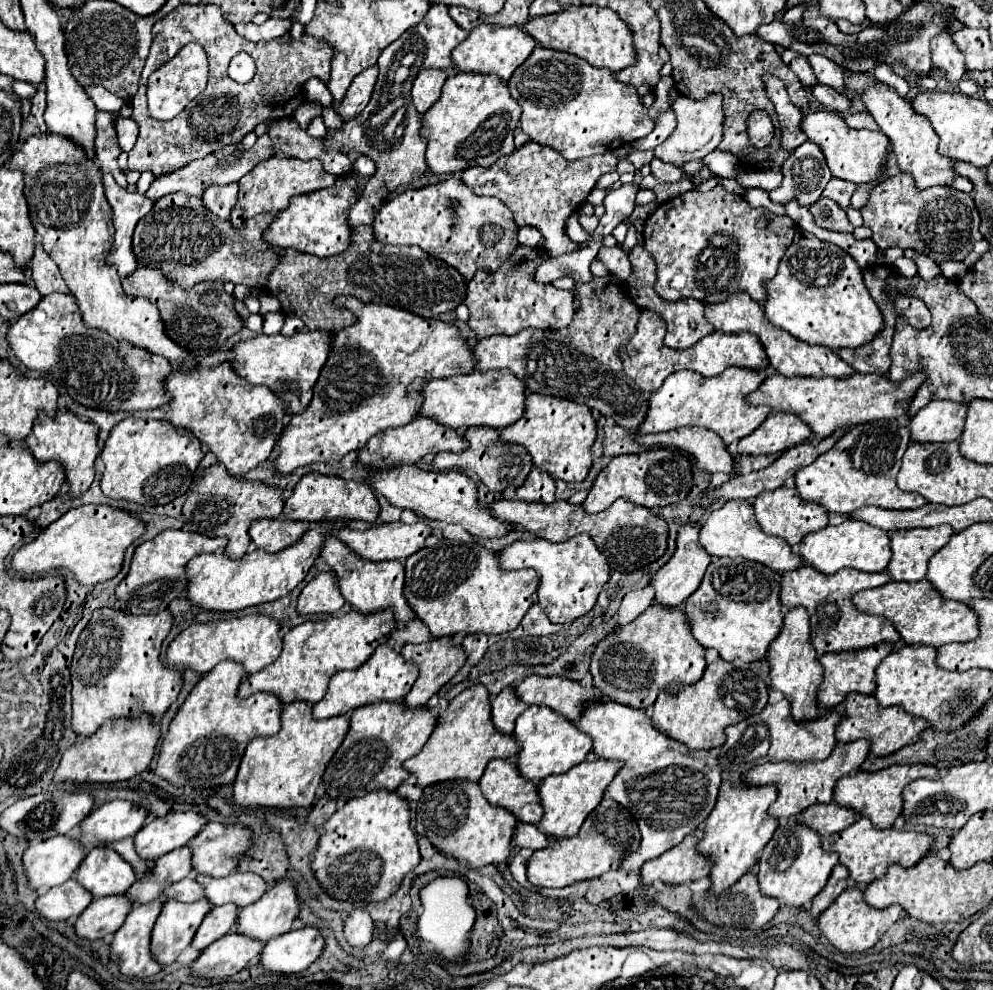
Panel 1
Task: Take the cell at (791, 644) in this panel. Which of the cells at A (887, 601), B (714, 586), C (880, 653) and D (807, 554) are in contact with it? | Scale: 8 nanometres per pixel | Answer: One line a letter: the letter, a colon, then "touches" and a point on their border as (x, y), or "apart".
A: apart
B: touches (776, 635)
C: touches (820, 681)
D: apart

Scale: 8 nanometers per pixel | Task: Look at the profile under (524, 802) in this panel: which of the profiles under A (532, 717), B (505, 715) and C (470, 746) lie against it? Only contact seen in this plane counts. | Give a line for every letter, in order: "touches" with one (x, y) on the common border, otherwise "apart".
A: touches (523, 776)
B: apart
C: touches (488, 763)

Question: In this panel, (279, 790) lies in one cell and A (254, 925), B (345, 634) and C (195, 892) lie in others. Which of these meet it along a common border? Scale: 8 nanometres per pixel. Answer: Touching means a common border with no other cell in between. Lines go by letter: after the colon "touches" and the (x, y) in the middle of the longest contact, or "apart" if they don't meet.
A: apart
B: touches (298, 700)
C: apart

